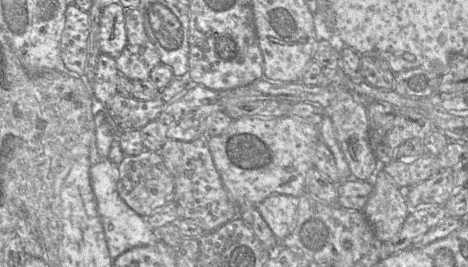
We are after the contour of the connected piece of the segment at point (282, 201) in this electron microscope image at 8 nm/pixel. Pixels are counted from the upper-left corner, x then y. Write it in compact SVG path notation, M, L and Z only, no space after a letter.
M272 194L257 209L278 241L284 240L296 226L299 197Z

